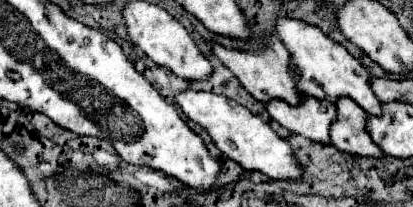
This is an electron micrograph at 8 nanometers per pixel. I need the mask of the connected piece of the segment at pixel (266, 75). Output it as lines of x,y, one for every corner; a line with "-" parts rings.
266,34
264,36
268,46
262,46
258,52
250,52
250,50
238,50
238,48
224,48
218,44
212,44
212,52
218,60
222,60
222,64
226,68
230,68
230,72
234,72
234,76
238,76
240,84
260,102
268,102
272,98
280,98
288,104
298,104
300,98
300,90
296,88
294,76
288,72
288,60
290,54
286,52
284,44
274,36
274,34

